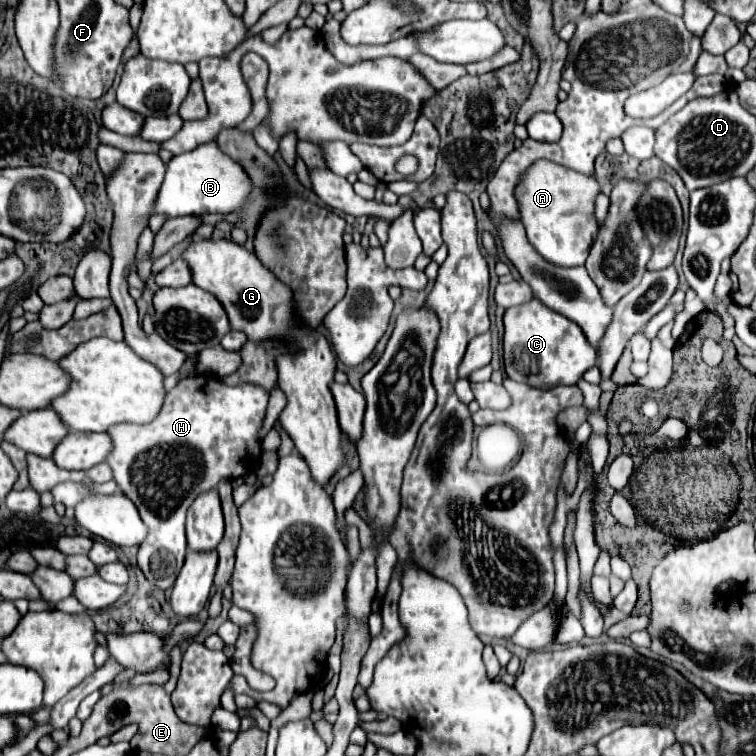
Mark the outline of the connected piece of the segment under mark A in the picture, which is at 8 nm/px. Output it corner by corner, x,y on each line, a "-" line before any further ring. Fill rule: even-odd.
536,161
520,181
516,199
520,203
522,225
532,247
556,267
584,265
598,231
594,217
594,197
600,193
594,177
586,177
552,161

